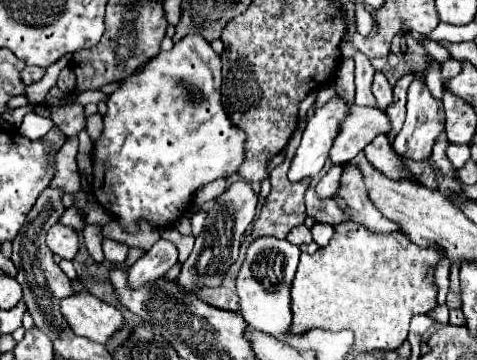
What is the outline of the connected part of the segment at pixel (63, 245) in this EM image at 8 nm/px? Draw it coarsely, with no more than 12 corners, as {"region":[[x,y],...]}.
{"region":[[61,223],[47,233],[49,249],[73,261],[79,235]]}

